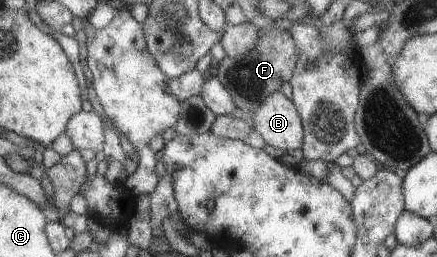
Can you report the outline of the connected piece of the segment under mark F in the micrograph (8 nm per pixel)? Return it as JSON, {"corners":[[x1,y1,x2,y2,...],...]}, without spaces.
{"corners":[[268,22,266,25,258,26,258,39,252,49,248,49,238,59,224,57,222,61,218,61,216,69,224,69,220,77,224,83,222,87,228,91,234,107,242,112,254,113,264,103,264,99,279,91,284,83,289,83,295,67,296,55,298,51,288,30,285,30,281,24]]}

